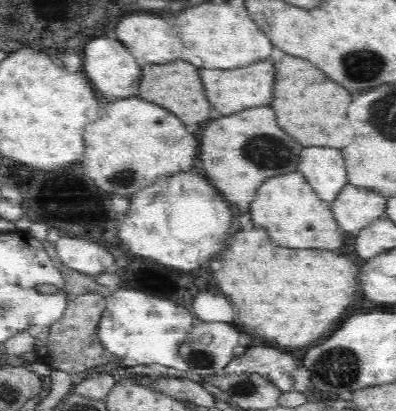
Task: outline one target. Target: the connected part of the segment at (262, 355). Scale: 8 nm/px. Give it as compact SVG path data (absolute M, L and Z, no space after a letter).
M254 346L239 350L222 370L221 374L240 374L252 372L263 376L265 380L276 385L282 392L290 392L294 386L292 372L300 362L296 362L290 354L284 354L276 348Z

